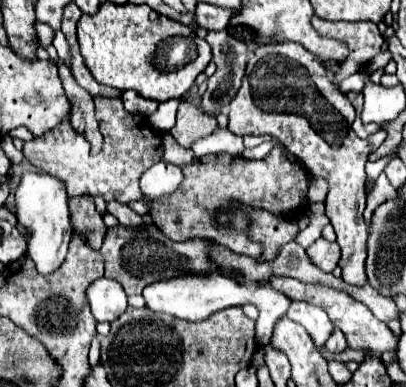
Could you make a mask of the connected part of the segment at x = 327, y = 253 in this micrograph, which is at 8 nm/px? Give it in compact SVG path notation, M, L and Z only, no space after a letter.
M319 238L317 242L313 242L309 248L309 258L313 260L313 264L317 264L317 268L321 268L323 272L333 272L333 268L337 266L341 252L339 252L339 244L331 244L325 238Z

